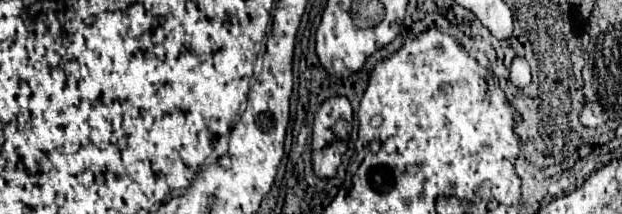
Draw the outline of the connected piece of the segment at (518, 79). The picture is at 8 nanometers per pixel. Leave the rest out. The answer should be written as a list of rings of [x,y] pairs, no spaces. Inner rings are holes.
[[[515,57],[511,63],[511,81],[521,89],[531,83],[531,67],[525,57]]]

